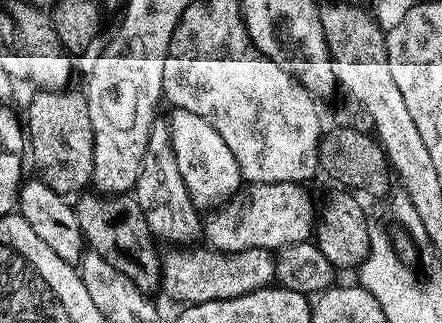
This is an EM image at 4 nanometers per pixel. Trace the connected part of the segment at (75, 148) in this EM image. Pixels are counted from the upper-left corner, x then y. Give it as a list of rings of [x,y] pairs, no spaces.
[[[74,88],[39,89],[37,93],[38,95],[30,102],[30,111],[27,112],[26,118],[24,114],[25,123],[28,125],[28,150],[29,153],[34,153],[34,166],[38,169],[37,177],[60,195],[81,195],[91,185],[94,177],[94,129],[88,116],[86,95],[79,91],[77,94]]]

